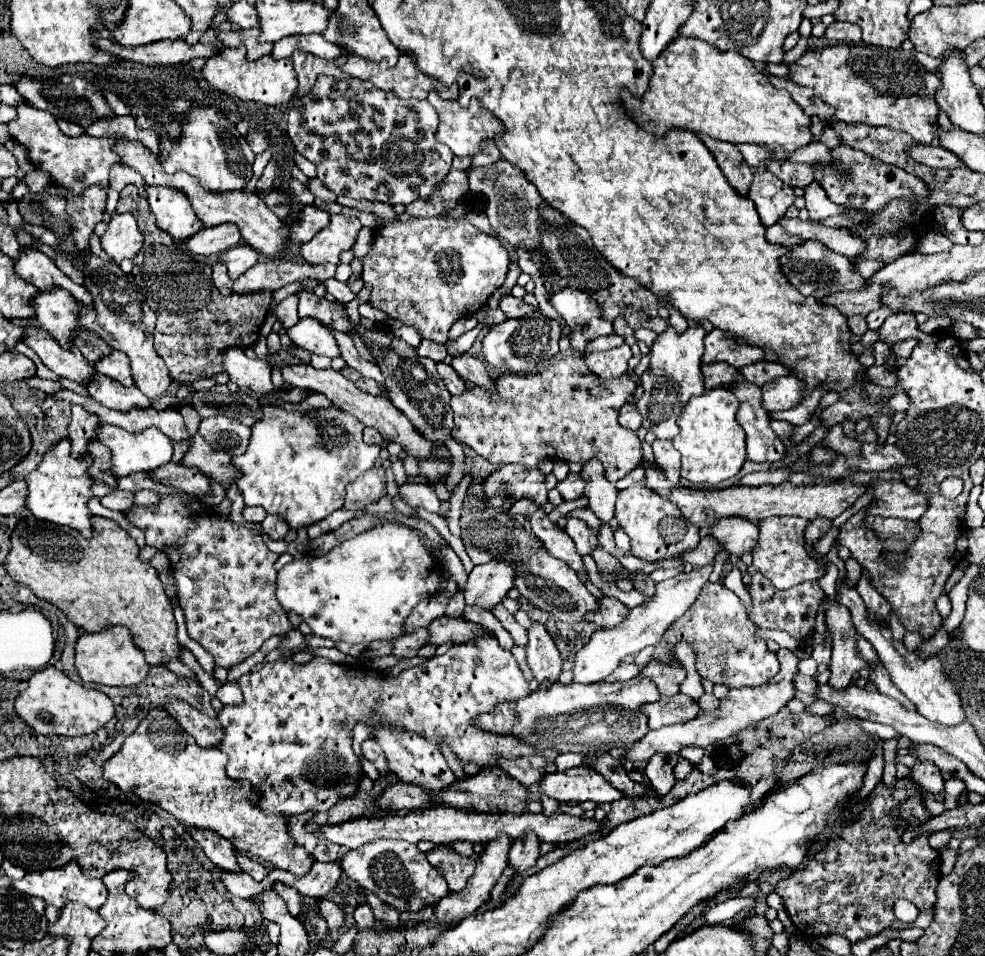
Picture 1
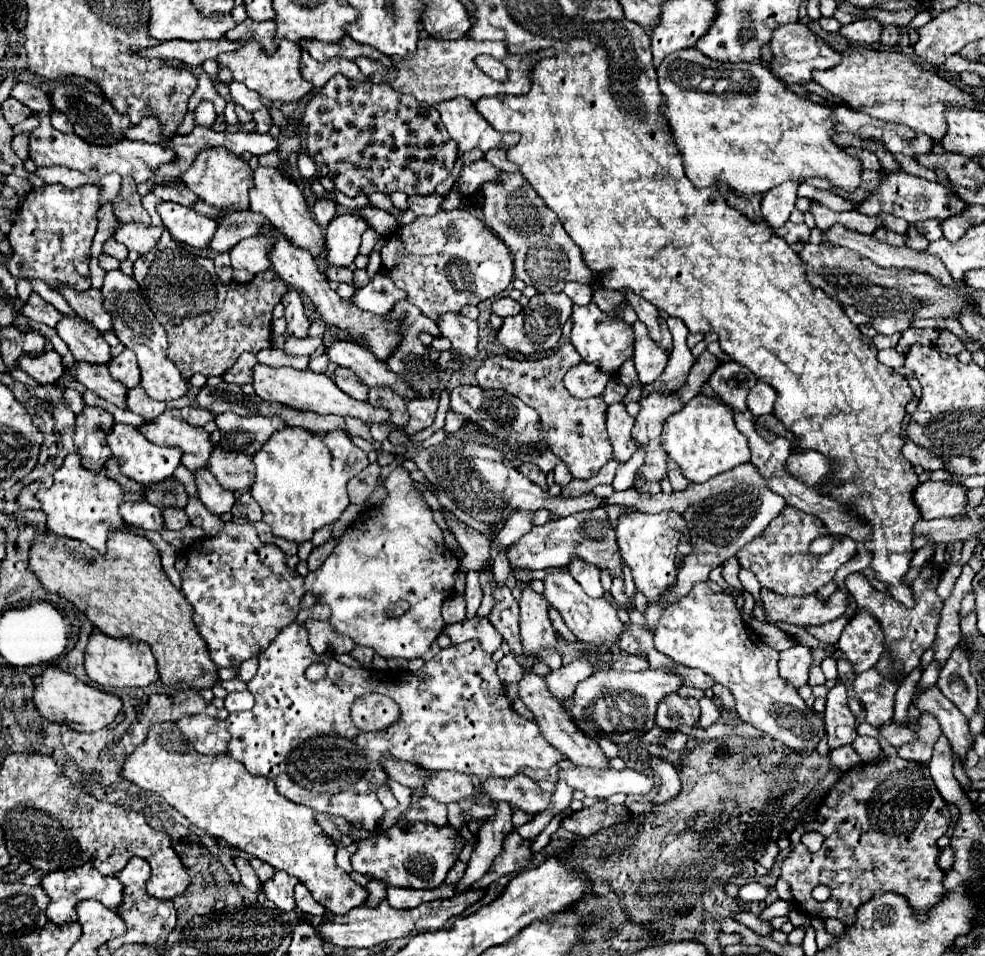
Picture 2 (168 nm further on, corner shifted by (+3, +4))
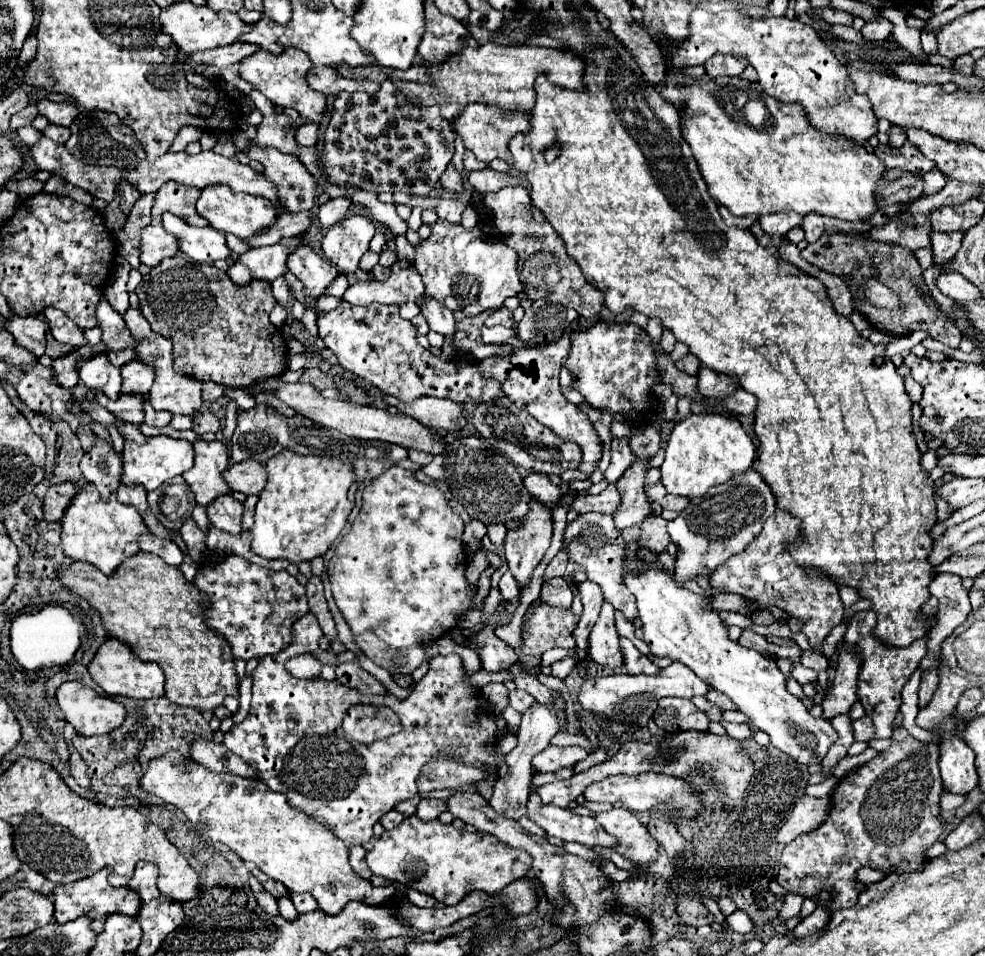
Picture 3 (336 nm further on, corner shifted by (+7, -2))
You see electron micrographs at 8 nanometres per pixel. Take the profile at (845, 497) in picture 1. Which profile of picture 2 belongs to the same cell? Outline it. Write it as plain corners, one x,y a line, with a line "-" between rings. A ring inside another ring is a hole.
924,482
914,490
914,502
924,520
962,514
968,504
968,488
950,482

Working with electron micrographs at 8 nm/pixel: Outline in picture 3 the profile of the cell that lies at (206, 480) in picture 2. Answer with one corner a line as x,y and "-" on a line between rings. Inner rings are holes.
224,494
220,498
216,498
216,502
210,502
206,506
206,514
212,522
212,526
230,532
230,534
238,534
242,532
240,528
240,518
242,518
242,502
238,502
232,494

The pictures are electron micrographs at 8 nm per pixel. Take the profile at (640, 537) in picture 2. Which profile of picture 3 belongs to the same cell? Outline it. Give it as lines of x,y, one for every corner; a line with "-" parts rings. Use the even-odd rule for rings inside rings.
638,540
628,542
622,566
626,570
624,584
638,602
644,642
650,652
686,664
710,688
724,692
748,716
748,726
766,732
780,752
808,766
822,762
828,746
836,742
836,732
824,718
814,718
802,700
788,692
786,676
776,666
776,660
730,640
728,626
724,626
718,610
710,608
710,598
678,586
660,558
644,560
638,556
640,548

